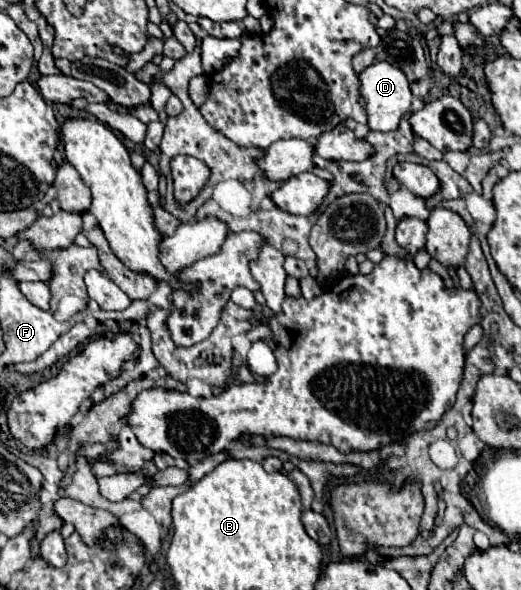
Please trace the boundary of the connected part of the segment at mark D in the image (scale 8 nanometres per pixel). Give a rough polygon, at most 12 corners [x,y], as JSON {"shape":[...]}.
{"shape":[[378,60],[358,74],[370,130],[410,112],[404,70]]}

